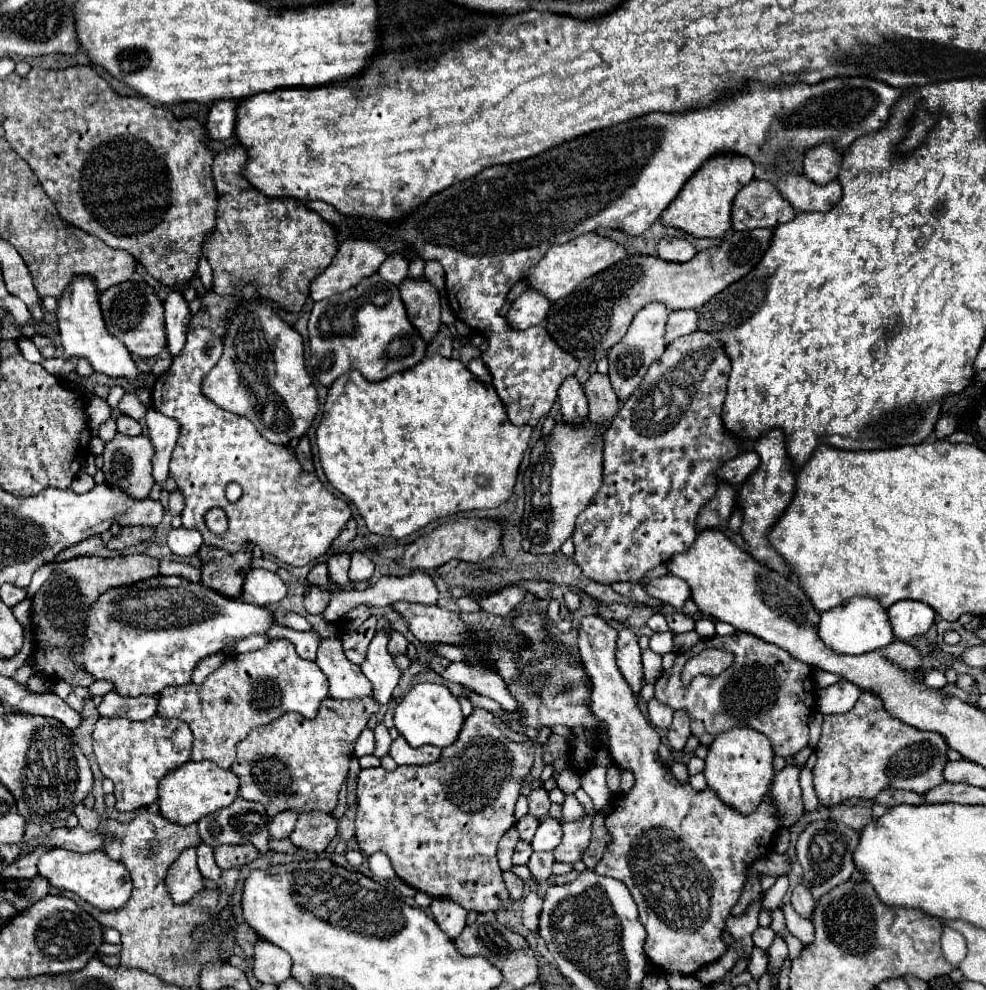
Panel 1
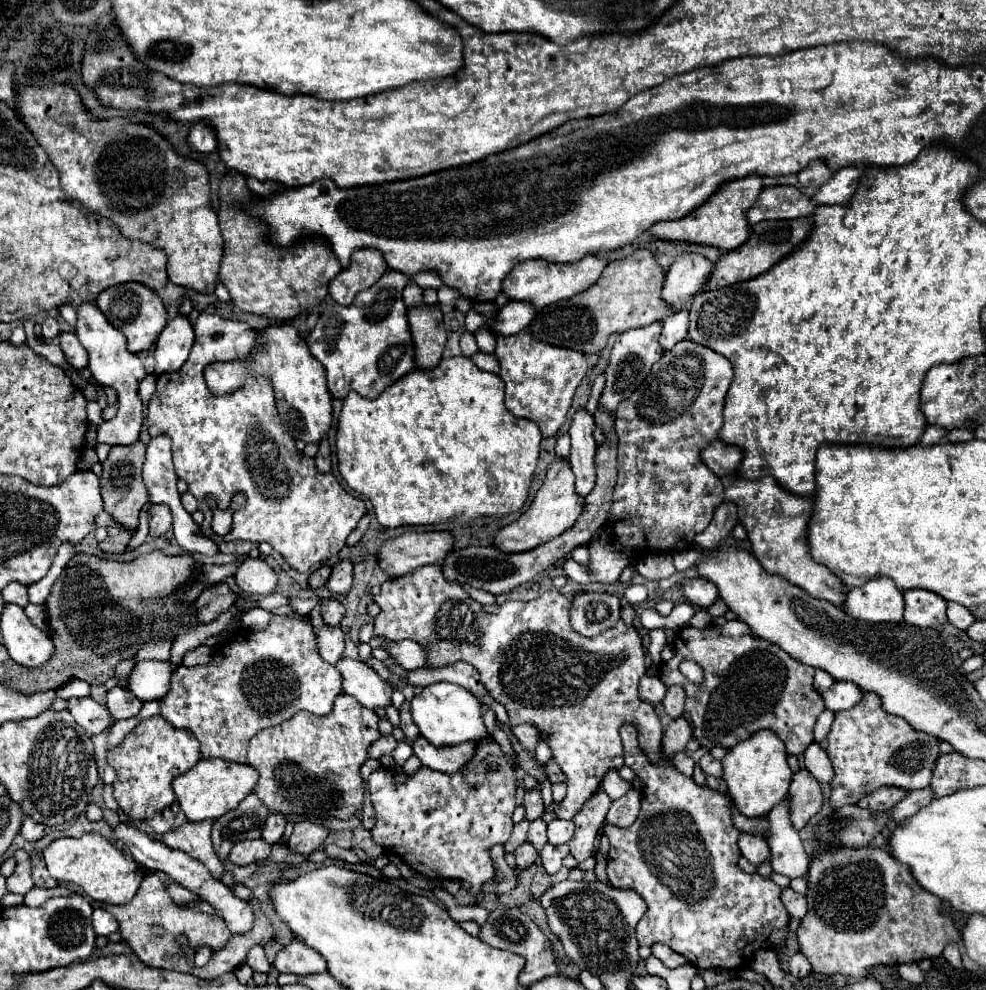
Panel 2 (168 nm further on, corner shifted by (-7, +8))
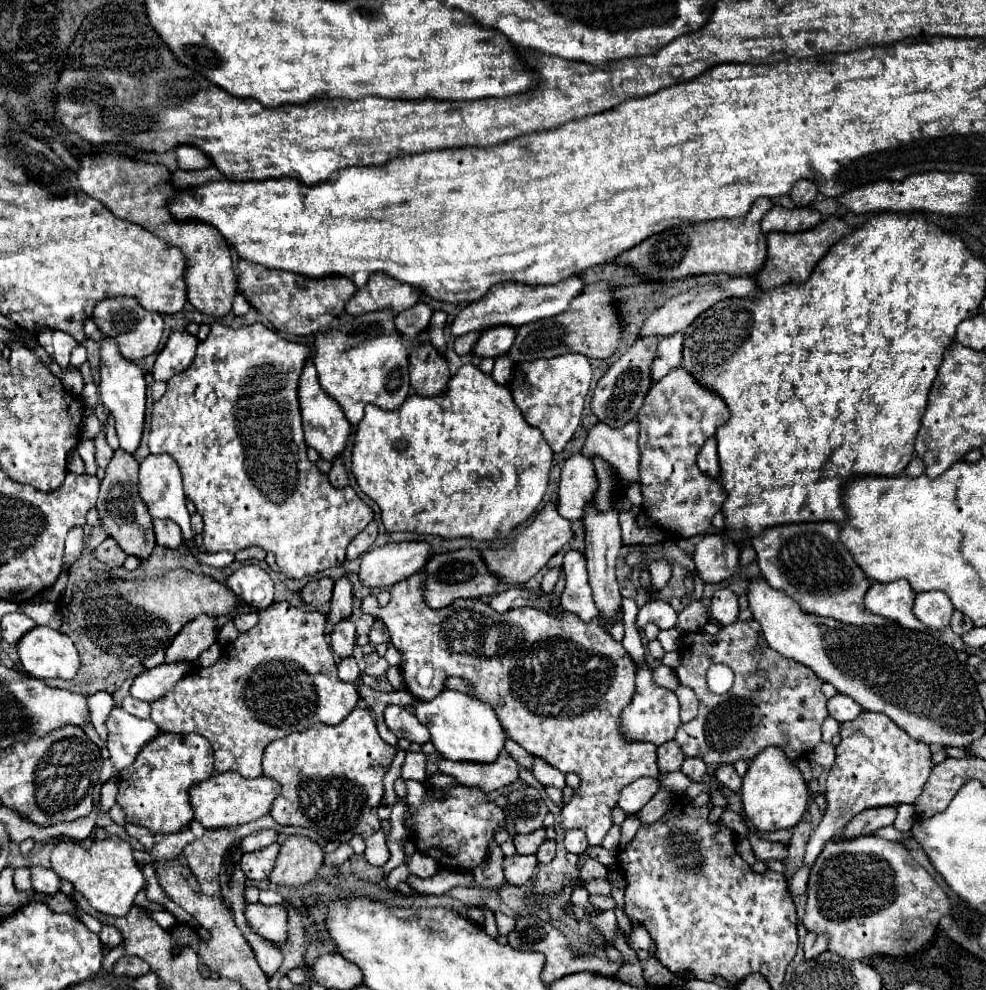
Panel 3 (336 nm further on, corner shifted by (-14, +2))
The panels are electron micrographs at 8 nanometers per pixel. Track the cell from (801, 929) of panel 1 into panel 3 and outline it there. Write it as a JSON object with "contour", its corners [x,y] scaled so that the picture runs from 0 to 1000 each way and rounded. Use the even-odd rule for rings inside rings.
{"contour":[[[875,718],[867,728],[853,732],[853,751],[847,755],[849,767],[839,785],[839,819],[818,849],[816,874],[825,874],[835,854],[873,819],[883,815],[900,815],[926,811],[934,803],[940,785],[944,783],[944,759],[938,751],[924,746],[900,722]]]}

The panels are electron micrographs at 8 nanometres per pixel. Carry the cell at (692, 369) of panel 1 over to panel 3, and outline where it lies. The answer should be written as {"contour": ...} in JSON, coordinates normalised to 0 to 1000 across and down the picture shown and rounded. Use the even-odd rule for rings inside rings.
{"contour":[[[687,371],[660,391],[646,421],[650,429],[648,488],[654,504],[652,518],[685,544],[711,540],[721,532],[723,520],[731,516],[737,498],[727,484],[709,476],[705,462],[713,447],[725,439],[727,431],[739,423],[737,409],[729,399],[725,401],[723,395],[711,391],[701,377]]]}

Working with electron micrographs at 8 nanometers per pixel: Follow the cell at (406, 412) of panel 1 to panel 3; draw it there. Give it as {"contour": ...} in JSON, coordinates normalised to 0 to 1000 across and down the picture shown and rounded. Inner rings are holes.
{"contour":[[[470,369],[461,381],[455,385],[455,395],[443,401],[427,401],[427,399],[415,399],[411,407],[401,413],[401,415],[388,415],[380,409],[370,411],[370,419],[366,427],[360,433],[360,449],[358,449],[358,480],[366,492],[366,496],[378,504],[384,514],[386,514],[386,524],[388,530],[395,538],[399,536],[417,536],[425,540],[445,540],[449,544],[461,544],[461,542],[478,542],[486,546],[500,546],[500,544],[512,544],[516,538],[532,528],[545,510],[549,508],[553,496],[555,496],[555,486],[557,486],[557,474],[561,468],[561,456],[555,449],[553,441],[547,437],[547,433],[534,429],[534,425],[528,419],[528,413],[522,409],[518,395],[510,389],[504,389],[500,381],[492,379],[486,375],[482,369]]]}

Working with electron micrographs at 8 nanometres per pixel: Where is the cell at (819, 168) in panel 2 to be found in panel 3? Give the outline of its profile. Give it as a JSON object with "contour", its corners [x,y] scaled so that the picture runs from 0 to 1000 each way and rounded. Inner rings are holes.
{"contour":[[[812,181],[804,187],[804,191],[800,193],[800,199],[804,201],[806,207],[814,209],[814,207],[820,207],[827,199],[829,199],[829,187],[820,181]]]}

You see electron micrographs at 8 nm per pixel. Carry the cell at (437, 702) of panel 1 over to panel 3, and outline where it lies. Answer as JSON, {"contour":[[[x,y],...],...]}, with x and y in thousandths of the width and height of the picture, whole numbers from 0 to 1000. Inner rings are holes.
{"contour":[[[459,696],[447,698],[435,710],[423,710],[421,722],[435,738],[437,748],[449,767],[455,769],[478,769],[478,771],[500,771],[512,755],[510,734],[498,712],[478,706],[476,702]]]}

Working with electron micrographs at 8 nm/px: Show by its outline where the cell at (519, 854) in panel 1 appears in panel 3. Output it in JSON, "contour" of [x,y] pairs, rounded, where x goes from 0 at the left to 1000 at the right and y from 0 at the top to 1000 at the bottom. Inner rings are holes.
{"contour":[[[518,864],[512,866],[510,870],[510,882],[512,882],[512,890],[516,894],[532,894],[534,890],[539,890],[541,882],[545,876],[545,866],[543,864]]]}

